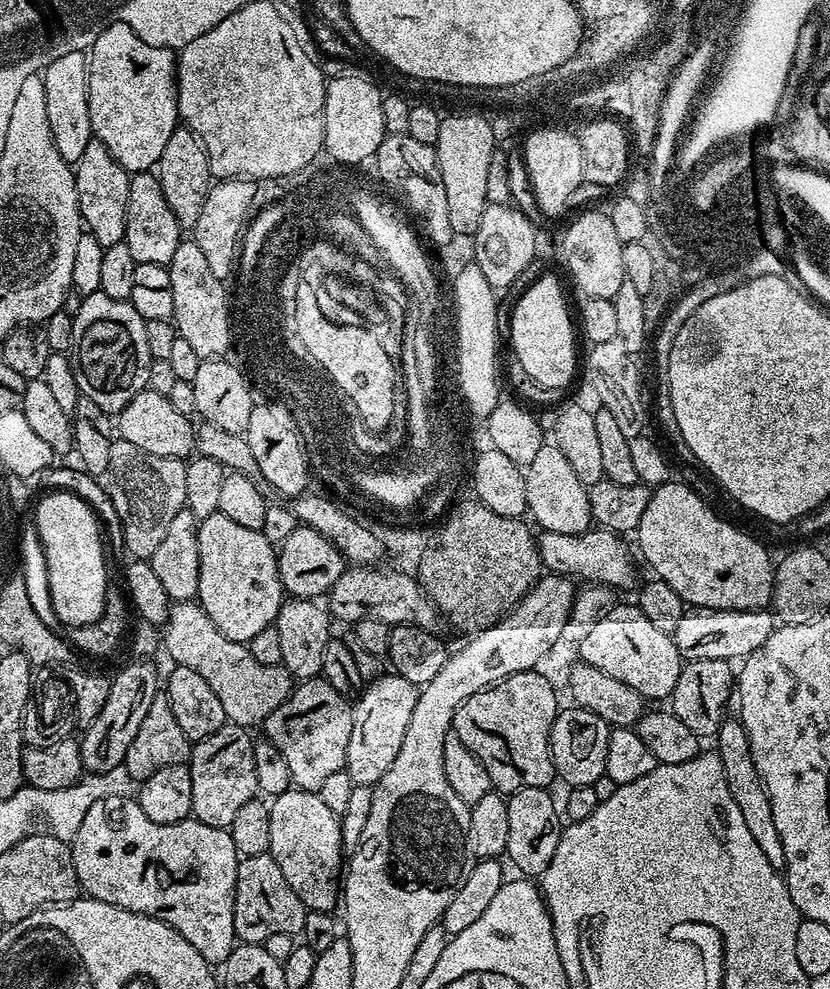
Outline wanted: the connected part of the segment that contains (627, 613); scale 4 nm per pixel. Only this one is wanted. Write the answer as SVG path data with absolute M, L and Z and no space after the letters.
M617 603L610 609L582 638L578 646L579 659L590 666L598 666L610 678L618 678L618 682L626 682L630 690L638 690L645 701L667 701L674 690L674 682L678 682L678 674L682 667L680 651L675 639L669 633L658 630L646 619L646 614L635 603Z

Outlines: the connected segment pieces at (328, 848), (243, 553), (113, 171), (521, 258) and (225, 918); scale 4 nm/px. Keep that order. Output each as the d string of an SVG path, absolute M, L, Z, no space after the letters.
M293 786L271 801L268 852L290 882L290 890L310 912L332 912L341 899L346 847L340 822L341 817L322 803L319 792L303 792Z
M220 511L199 521L199 525L198 603L226 638L247 644L254 634L273 627L282 603L277 549L261 530L240 526Z
M92 139L86 151L74 160L78 206L83 227L91 232L104 249L121 243L126 230L126 198L130 173L106 150L101 140Z
M488 203L482 210L482 222L478 222L478 230L474 237L474 262L492 288L503 290L510 287L531 266L532 259L536 256L535 230L532 220L511 203Z
M115 796L114 798L102 798L102 802L94 802L94 806L90 806L90 811L86 814L86 818L82 818L82 826L78 830L78 834L70 842L70 847L76 873L78 874L78 882L81 889L91 899L101 900L110 906L118 906L122 910L130 910L134 914L142 914L143 916L158 918L162 922L166 922L171 928L178 930L178 934L182 934L182 938L186 938L186 942L190 942L190 946L194 946L194 950L198 950L198 954L202 954L202 958L206 958L208 964L220 966L223 965L226 958L230 958L232 949L238 943L236 931L234 930L234 886L236 885L236 875L238 874L241 857L236 851L234 838L229 829L206 826L194 818L174 822L173 824L150 822L150 818L146 818L142 806L136 800Z

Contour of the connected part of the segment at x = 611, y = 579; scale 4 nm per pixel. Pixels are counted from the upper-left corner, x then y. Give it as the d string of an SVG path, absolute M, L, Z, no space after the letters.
M596 526L578 534L541 531L536 536L536 546L540 549L540 563L549 573L575 578L577 581L584 580L580 582L588 584L605 584L607 588L623 590L632 583L635 585L637 580L636 564L632 561L627 546L620 540L623 539L617 533Z

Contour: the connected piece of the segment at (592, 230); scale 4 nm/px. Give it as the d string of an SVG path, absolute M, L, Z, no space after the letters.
M584 212L564 232L560 240L560 256L564 259L564 268L572 275L576 288L584 292L585 297L606 298L612 300L618 294L618 286L624 281L622 270L622 246L609 213Z

